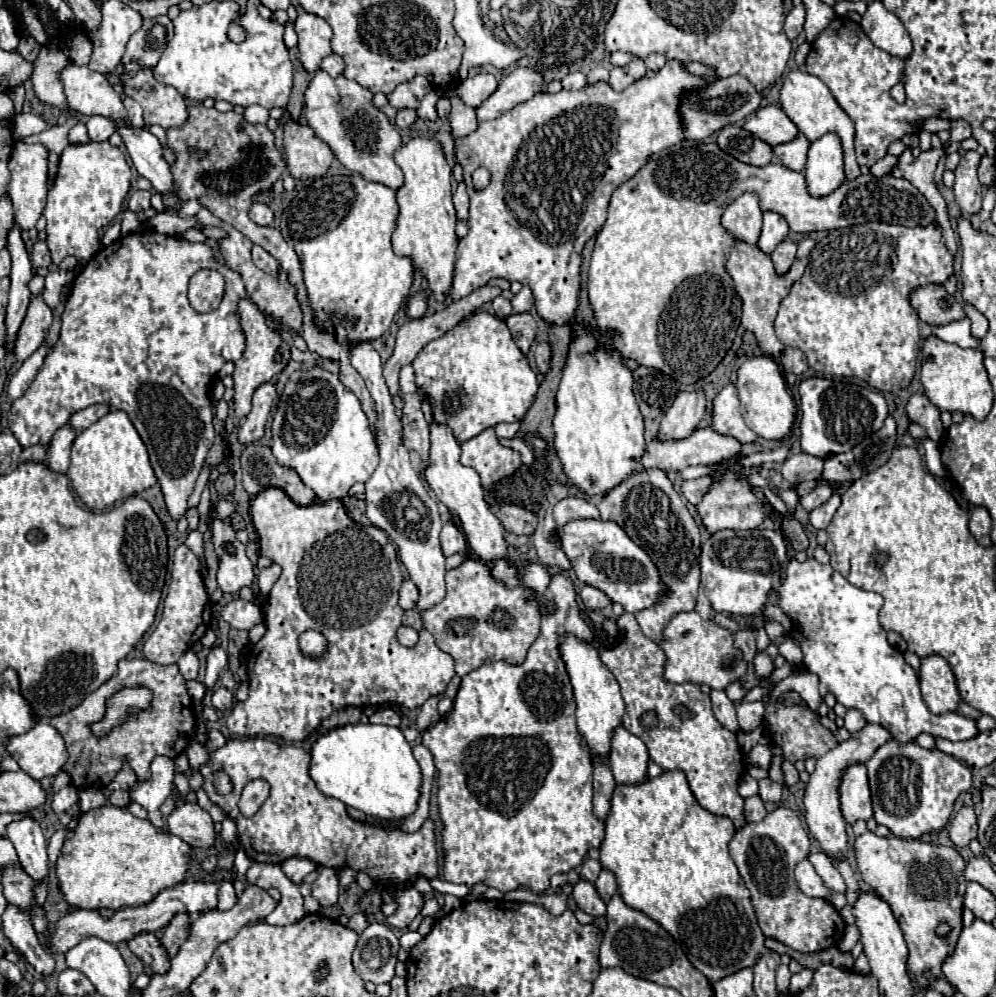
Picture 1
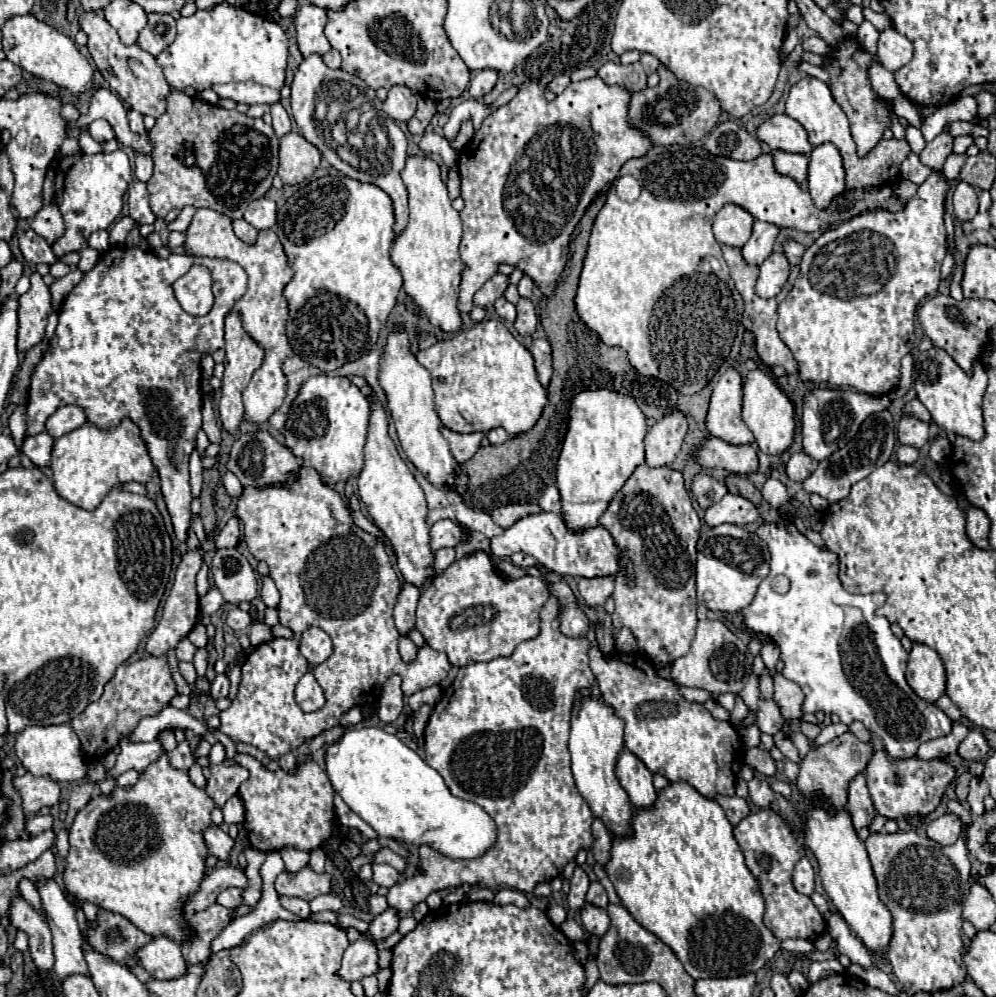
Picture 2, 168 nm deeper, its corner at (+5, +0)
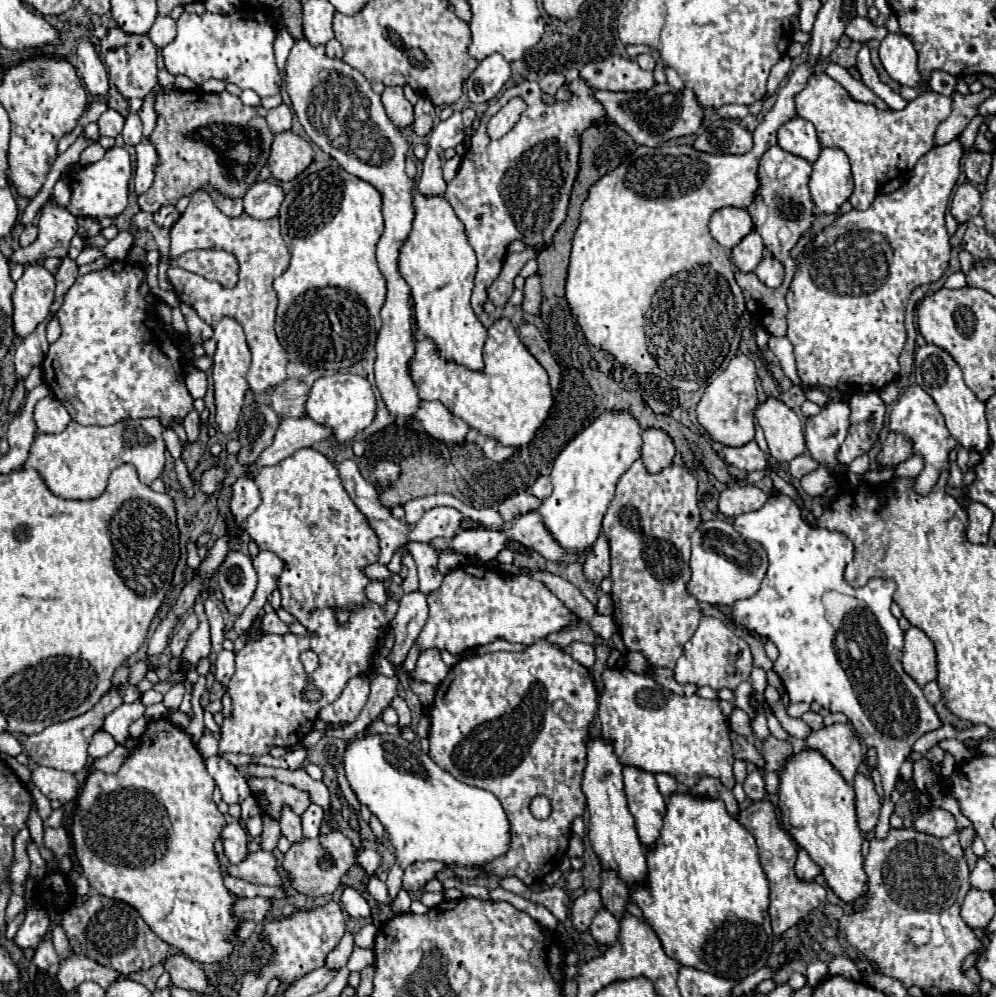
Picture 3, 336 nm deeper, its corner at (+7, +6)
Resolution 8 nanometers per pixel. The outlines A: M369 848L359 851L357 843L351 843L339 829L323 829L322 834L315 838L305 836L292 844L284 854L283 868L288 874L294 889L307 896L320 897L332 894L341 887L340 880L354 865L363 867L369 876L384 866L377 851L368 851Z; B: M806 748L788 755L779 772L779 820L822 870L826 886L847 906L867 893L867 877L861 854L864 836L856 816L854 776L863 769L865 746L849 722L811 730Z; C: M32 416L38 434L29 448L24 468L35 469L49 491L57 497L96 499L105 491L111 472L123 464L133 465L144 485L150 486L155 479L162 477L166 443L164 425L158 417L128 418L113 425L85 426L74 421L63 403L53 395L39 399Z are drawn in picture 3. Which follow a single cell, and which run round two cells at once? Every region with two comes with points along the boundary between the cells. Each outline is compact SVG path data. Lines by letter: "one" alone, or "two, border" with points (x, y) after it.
A: one
B: two, border (806, 748), (817, 750), (851, 784)
C: two, border (71, 418), (60, 432), (38, 434)

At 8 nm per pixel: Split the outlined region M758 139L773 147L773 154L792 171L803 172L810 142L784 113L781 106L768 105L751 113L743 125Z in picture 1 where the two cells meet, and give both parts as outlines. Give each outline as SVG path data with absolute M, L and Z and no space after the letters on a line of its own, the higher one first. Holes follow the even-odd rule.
M772 104L751 113L743 128L773 148L781 143L789 143L799 135L798 127L784 113L781 106Z
M799 133L797 139L789 143L781 143L773 148L773 154L779 157L781 164L792 171L803 172L807 155L810 148L810 142L804 134Z

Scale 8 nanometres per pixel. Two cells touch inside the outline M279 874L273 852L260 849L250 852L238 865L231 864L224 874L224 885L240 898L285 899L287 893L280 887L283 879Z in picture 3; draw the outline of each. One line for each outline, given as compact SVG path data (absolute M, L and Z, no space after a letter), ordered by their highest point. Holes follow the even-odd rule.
M260 849L250 852L243 862L238 865L231 864L227 873L232 877L244 879L256 885L280 886L283 883L277 870L277 859L273 852Z
M227 872L224 874L224 885L240 898L261 896L269 899L285 899L287 897L287 893L280 886L256 885L244 879L232 877Z

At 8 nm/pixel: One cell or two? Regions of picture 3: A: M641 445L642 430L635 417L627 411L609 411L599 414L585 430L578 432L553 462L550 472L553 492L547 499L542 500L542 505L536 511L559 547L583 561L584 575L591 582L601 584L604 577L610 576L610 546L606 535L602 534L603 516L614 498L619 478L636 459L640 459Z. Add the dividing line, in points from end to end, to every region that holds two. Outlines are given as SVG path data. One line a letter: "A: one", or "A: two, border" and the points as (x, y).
A: two, border (601, 534), (595, 539), (592, 548), (583, 560)

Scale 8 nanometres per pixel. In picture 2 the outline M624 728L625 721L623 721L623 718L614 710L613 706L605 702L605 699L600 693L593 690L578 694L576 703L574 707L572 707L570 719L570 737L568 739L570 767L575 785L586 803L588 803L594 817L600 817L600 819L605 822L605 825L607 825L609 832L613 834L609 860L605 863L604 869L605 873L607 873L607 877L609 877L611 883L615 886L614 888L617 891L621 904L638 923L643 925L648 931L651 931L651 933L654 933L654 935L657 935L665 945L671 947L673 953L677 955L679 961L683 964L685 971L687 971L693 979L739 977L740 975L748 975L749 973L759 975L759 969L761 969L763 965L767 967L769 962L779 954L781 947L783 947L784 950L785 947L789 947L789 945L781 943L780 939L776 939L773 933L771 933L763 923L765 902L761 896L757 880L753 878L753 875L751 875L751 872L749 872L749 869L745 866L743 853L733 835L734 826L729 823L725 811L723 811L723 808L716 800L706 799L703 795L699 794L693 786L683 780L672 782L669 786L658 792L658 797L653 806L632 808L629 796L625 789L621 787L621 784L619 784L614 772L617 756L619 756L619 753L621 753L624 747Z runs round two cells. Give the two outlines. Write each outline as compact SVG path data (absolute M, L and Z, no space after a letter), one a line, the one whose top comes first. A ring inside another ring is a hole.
M593 690L578 694L570 719L570 767L575 785L594 817L600 817L613 835L632 834L630 823L635 810L614 772L617 756L624 747L624 728L623 718L605 702L600 693Z
M683 780L672 782L669 786L658 792L658 797L653 806L636 808L632 812L630 826L632 827L632 834L614 834L612 836L609 860L604 866L605 873L607 873L607 877L609 877L611 883L615 886L614 888L623 907L645 929L657 935L665 945L671 947L673 953L677 955L679 961L683 964L685 971L693 979L739 977L740 975L748 975L749 973L759 975L759 969L763 965L767 967L769 962L779 954L781 947L783 947L783 950L785 947L789 947L789 945L781 943L780 939L776 939L763 923L765 902L761 896L759 884L753 878L747 866L745 866L743 853L733 835L734 826L729 823L725 811L723 811L723 808L716 800L706 799L693 786Z

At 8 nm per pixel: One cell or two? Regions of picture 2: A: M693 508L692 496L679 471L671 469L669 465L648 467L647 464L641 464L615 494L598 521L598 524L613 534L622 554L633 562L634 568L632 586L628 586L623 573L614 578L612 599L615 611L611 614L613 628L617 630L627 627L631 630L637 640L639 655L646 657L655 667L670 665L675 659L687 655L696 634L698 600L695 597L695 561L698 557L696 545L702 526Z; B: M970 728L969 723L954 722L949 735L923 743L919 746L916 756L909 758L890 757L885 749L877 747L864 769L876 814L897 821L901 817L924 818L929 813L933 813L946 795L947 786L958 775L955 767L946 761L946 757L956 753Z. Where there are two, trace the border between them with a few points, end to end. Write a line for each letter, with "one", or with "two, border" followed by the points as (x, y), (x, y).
A: one
B: two, border (916, 755), (924, 760), (933, 758), (945, 759)

